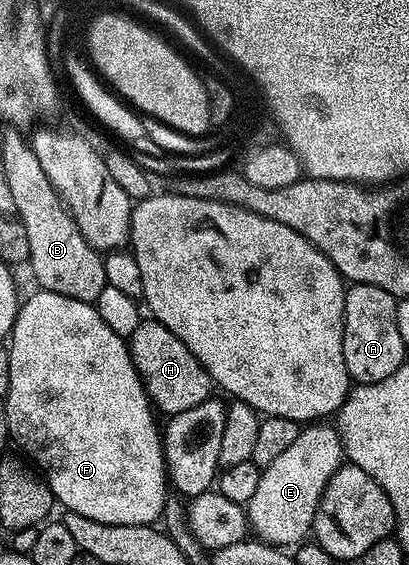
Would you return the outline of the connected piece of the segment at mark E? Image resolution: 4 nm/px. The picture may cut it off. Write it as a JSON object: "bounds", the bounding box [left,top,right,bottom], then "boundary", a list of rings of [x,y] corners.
{"bounds":[246,424,346,548],"boundary":[[[308,424],[303,427],[298,436],[298,440],[294,440],[294,444],[290,444],[290,448],[286,448],[286,452],[281,452],[280,455],[274,460],[274,464],[263,467],[260,472],[260,479],[258,480],[258,489],[254,491],[254,496],[250,496],[250,500],[246,503],[246,511],[248,524],[251,533],[255,535],[261,542],[267,542],[269,546],[278,546],[281,548],[295,548],[305,541],[312,533],[312,521],[316,515],[316,509],[320,503],[320,497],[324,495],[324,489],[326,484],[330,480],[330,476],[334,476],[334,472],[345,461],[346,455],[344,452],[344,446],[340,442],[340,431],[335,425],[332,424]]]}

